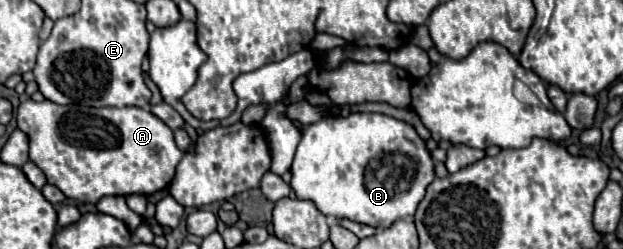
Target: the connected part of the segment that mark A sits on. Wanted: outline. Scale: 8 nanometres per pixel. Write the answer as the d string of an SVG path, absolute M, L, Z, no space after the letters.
M26 100L16 112L18 128L30 140L30 160L46 174L46 180L62 190L70 200L96 204L102 196L152 194L170 184L176 164L184 152L178 150L172 130L152 112L124 106L124 108L86 108L86 106L58 106L50 100Z

